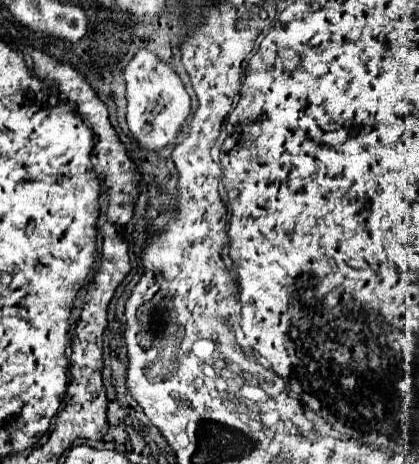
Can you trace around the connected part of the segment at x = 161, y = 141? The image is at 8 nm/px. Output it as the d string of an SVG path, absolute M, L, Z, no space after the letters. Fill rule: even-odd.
M141 49L125 68L126 100L128 112L126 122L134 138L144 150L160 150L168 146L180 134L180 128L190 114L190 96L172 68L166 68L158 56L152 56L147 49Z

